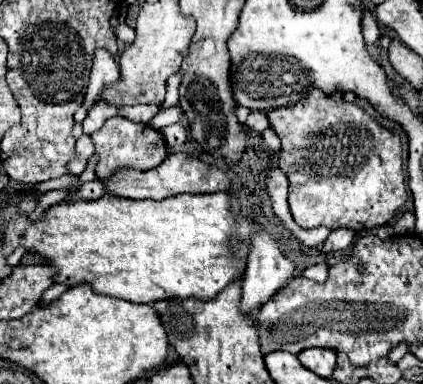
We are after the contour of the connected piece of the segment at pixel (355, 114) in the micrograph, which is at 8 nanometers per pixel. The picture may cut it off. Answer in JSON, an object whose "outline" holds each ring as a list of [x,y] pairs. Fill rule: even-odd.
{"outline":[[[313,89],[295,105],[273,109],[267,113],[267,117],[283,145],[279,169],[289,179],[289,207],[297,225],[325,225],[329,229],[351,227],[361,233],[365,229],[387,225],[391,219],[395,219],[397,211],[401,211],[407,201],[401,137],[399,133],[379,125],[357,103],[347,103],[343,99],[343,91],[325,95],[321,89]]]}

